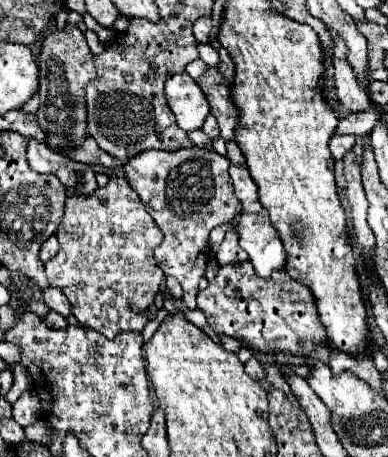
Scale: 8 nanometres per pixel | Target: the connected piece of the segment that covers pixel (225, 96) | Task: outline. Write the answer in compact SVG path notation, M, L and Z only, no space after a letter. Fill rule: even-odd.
M210 67L196 83L202 87L202 91L210 103L210 111L218 119L220 135L228 141L234 141L236 139L238 111L236 111L234 101L230 99L228 83L218 73L218 67Z

